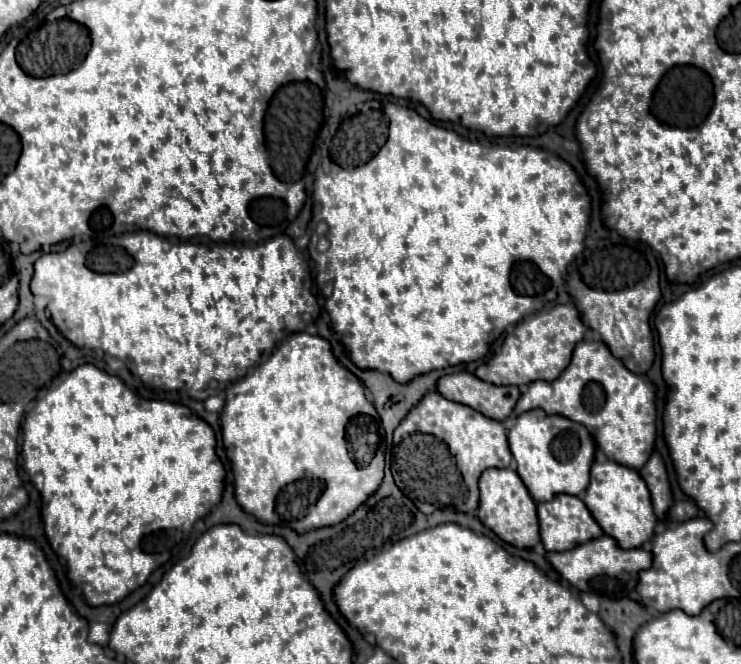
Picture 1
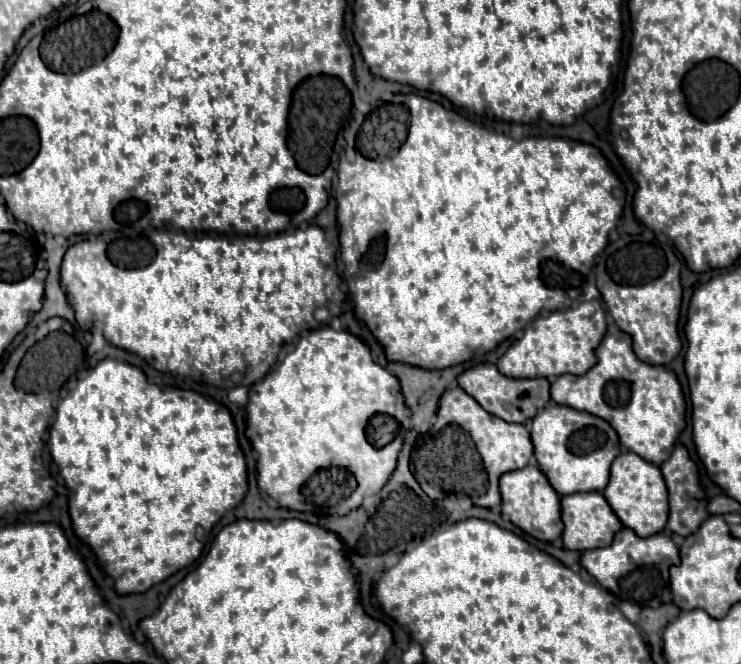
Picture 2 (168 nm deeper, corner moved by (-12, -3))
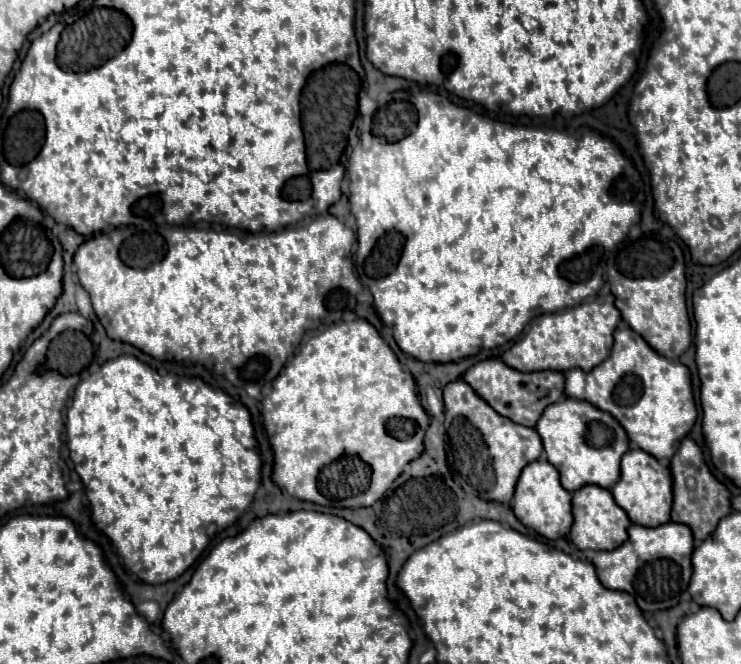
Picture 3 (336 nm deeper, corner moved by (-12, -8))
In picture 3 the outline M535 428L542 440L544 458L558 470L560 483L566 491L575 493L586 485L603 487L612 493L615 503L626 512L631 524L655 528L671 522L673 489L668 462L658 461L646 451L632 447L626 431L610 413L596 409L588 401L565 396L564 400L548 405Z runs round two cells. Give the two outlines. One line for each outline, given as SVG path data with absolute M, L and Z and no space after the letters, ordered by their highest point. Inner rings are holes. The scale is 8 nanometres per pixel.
M567 396L558 403L548 405L535 428L542 440L544 458L558 470L560 483L569 493L575 493L586 485L596 485L608 490L612 488L620 478L621 458L632 447L626 431L610 413L596 409L588 401L572 399Z
M631 447L620 464L620 478L609 489L616 504L626 512L631 524L655 528L671 522L673 504L672 476L668 462L658 461L642 449Z

